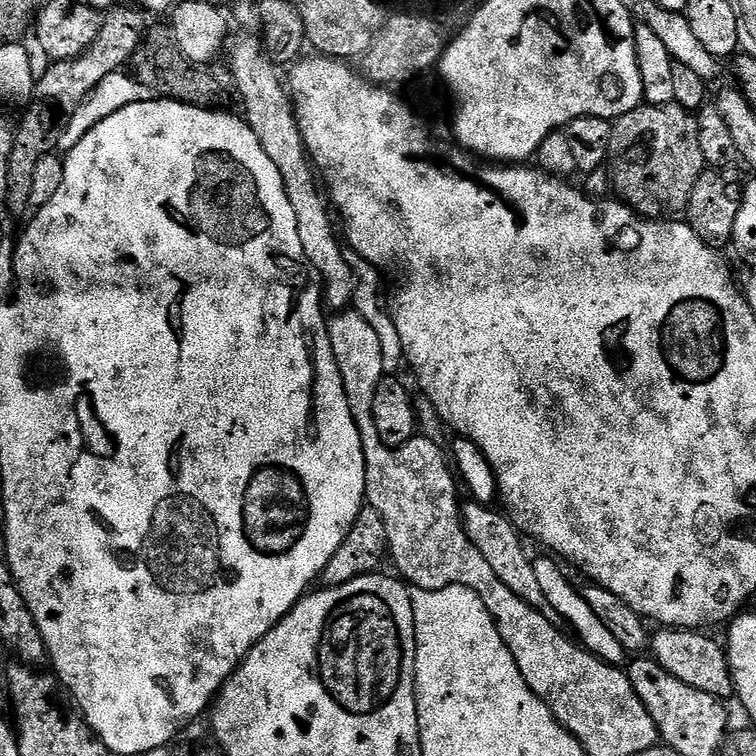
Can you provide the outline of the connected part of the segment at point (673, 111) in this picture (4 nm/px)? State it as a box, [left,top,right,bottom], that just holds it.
[606,102,705,220]

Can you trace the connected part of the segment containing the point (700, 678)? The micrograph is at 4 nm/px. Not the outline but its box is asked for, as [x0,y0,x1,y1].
[650,626,733,698]

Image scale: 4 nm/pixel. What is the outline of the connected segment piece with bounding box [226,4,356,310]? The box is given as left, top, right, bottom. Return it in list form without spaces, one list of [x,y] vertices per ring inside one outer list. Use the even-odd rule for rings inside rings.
[[[248,4],[237,6],[236,37],[233,40],[231,37],[226,56],[227,52],[228,60],[232,63],[232,80],[236,83],[236,92],[244,103],[243,115],[254,134],[258,134],[262,150],[270,154],[270,162],[274,162],[274,166],[278,166],[278,174],[282,174],[286,198],[290,198],[290,206],[294,206],[294,214],[298,218],[298,235],[302,241],[302,250],[308,259],[309,268],[322,285],[323,303],[329,309],[336,308],[332,310],[347,309],[352,304],[356,278],[343,258],[345,249],[342,247],[341,237],[338,232],[336,237],[336,232],[332,229],[333,213],[322,195],[317,173],[310,163],[308,150],[304,147],[289,89],[280,85],[280,76],[276,73],[277,65],[264,47],[260,13],[254,10],[253,5],[252,8]]]

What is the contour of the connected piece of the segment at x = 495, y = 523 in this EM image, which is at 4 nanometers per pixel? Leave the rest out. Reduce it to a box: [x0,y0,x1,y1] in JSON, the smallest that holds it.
[462,503,552,614]

